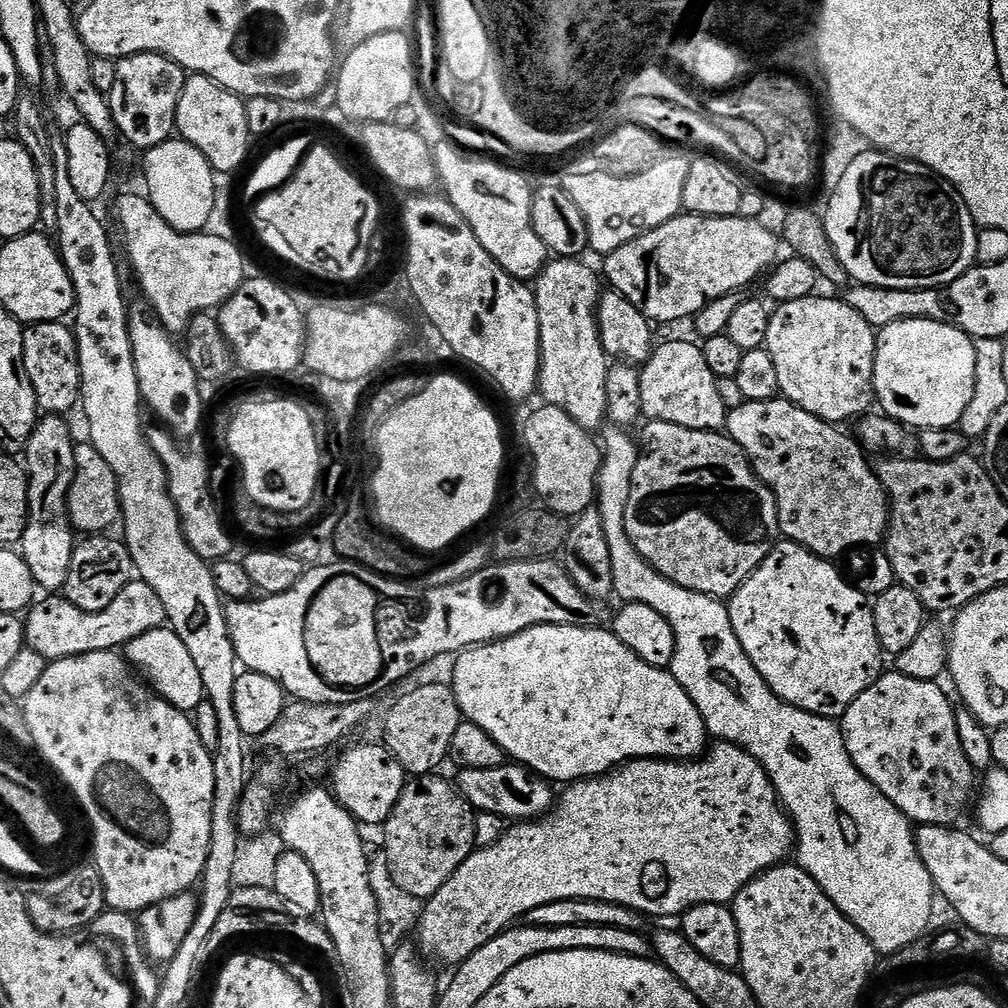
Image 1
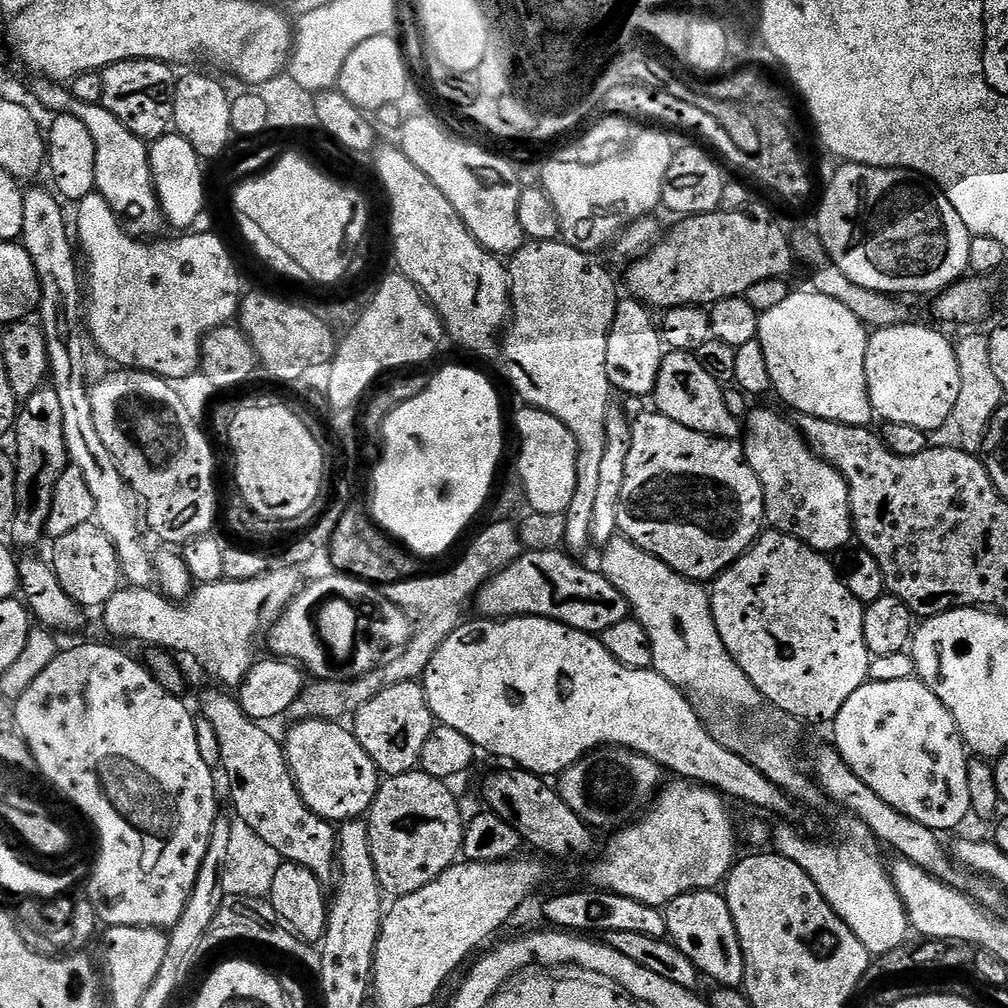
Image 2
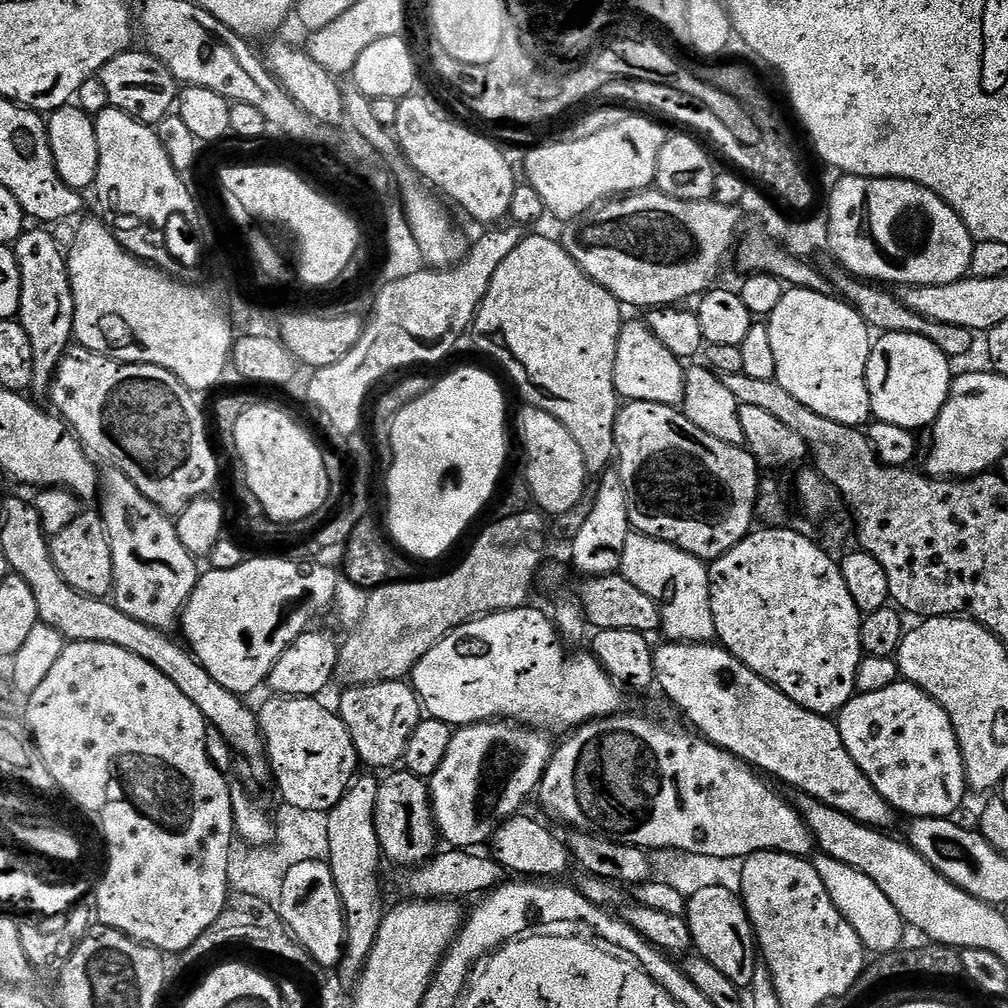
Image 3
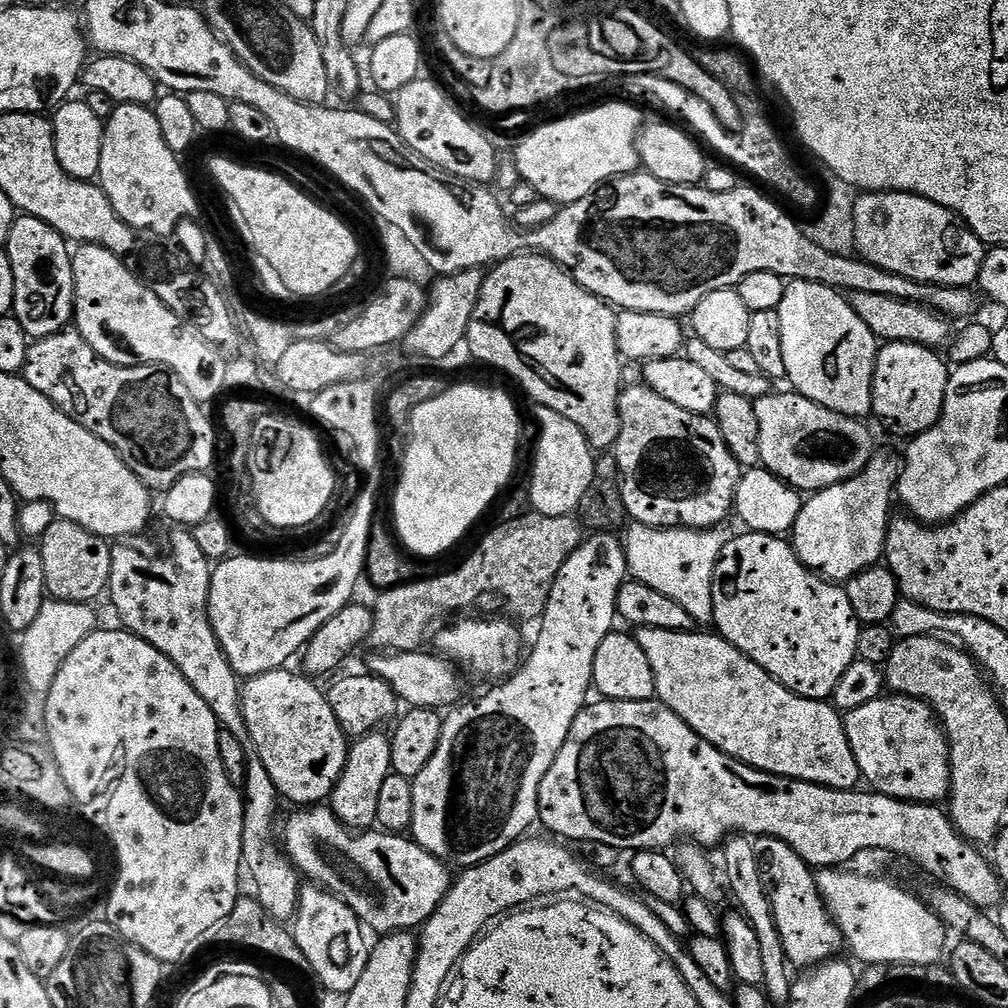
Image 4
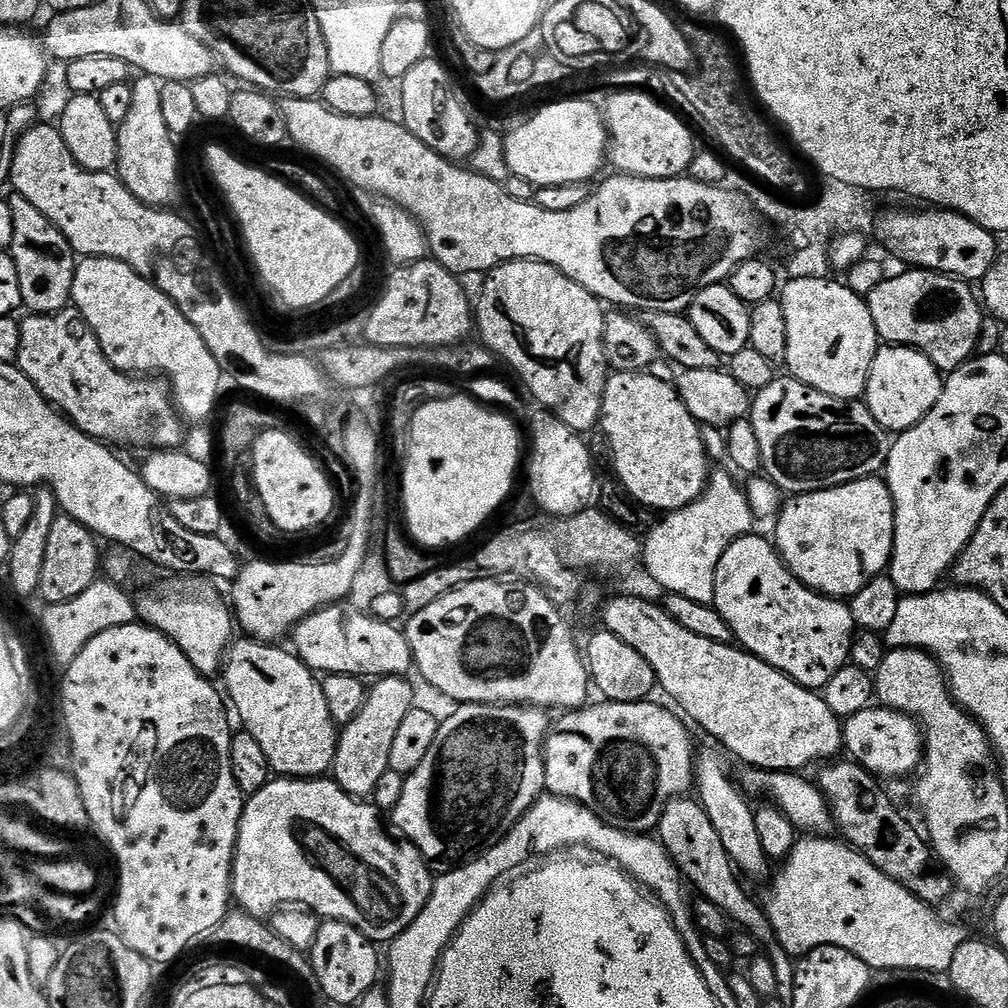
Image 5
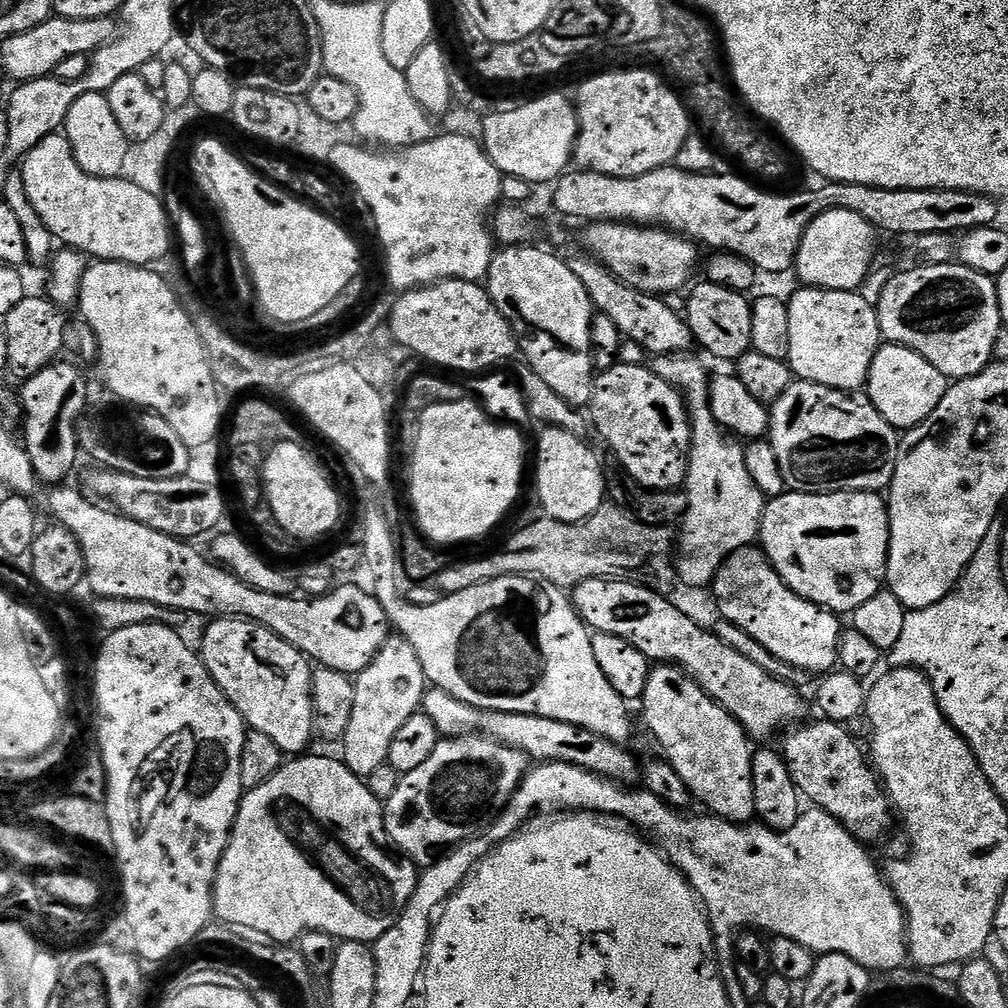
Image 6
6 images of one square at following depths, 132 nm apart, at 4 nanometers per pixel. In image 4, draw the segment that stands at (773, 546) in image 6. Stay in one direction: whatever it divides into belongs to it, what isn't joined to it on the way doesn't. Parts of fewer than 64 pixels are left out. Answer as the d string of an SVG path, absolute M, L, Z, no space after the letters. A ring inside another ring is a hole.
M877 450L870 462L847 484L835 484L820 492L813 492L803 501L801 513L790 533L790 543L796 549L798 558L817 576L833 582L847 582L862 570L873 567L884 555L884 543L888 533L888 521L894 515L894 509L888 503L894 500L900 487L900 478L904 473L903 455L898 451ZM848 496L856 504L848 504ZM877 559L877 560L876 560Z

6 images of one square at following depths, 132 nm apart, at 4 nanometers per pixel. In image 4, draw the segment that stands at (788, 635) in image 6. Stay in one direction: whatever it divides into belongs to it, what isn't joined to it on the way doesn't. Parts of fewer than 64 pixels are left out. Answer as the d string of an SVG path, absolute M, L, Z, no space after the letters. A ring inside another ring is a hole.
M749 530L745 531L744 534L745 536L733 535L729 539L728 545L722 550L722 554L716 563L714 578L712 579L712 624L715 631L725 640L729 640L739 652L749 656L758 666L762 666L762 670L766 670L779 684L786 686L794 694L811 700L827 701L833 690L838 686L838 678L842 678L842 674L846 674L848 667L858 659L856 651L858 650L858 634L862 625L860 619L854 614L854 606L850 606L847 591L839 583L826 580L823 576L817 576L815 572L810 571L800 561L796 549L783 535L772 536L769 533L751 532Z

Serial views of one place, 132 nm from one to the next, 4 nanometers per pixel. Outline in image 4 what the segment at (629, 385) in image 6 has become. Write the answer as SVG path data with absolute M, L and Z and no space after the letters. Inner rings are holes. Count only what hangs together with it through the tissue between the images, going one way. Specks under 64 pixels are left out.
M647 386L640 388L625 387L620 394L620 437L616 439L614 455L616 467L622 477L622 495L624 497L624 511L637 524L645 524L651 528L714 528L725 523L728 515L732 516L736 503L736 491L738 490L742 465L736 461L734 454L728 449L728 443L720 432L720 427L715 419L708 416L696 416L692 412L682 410L682 406L674 406L674 402L666 402L662 394L654 394Z

